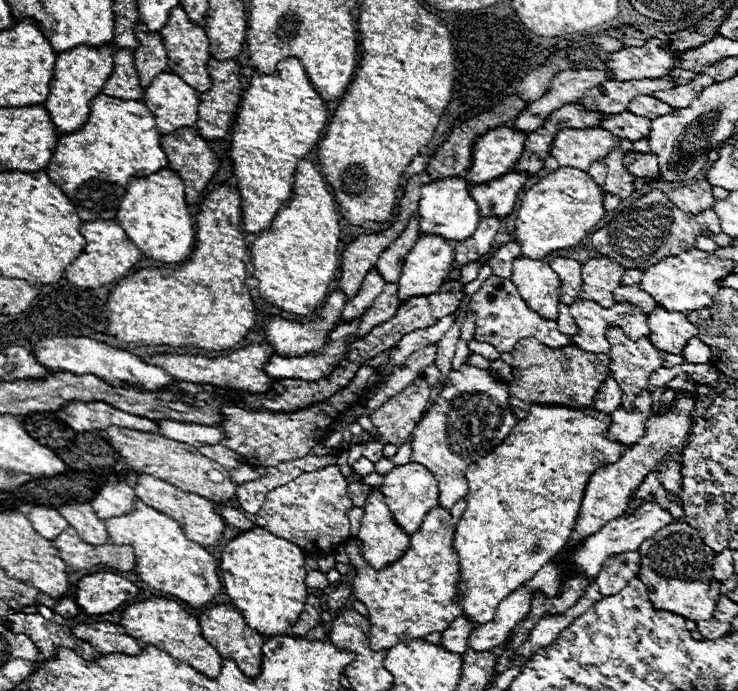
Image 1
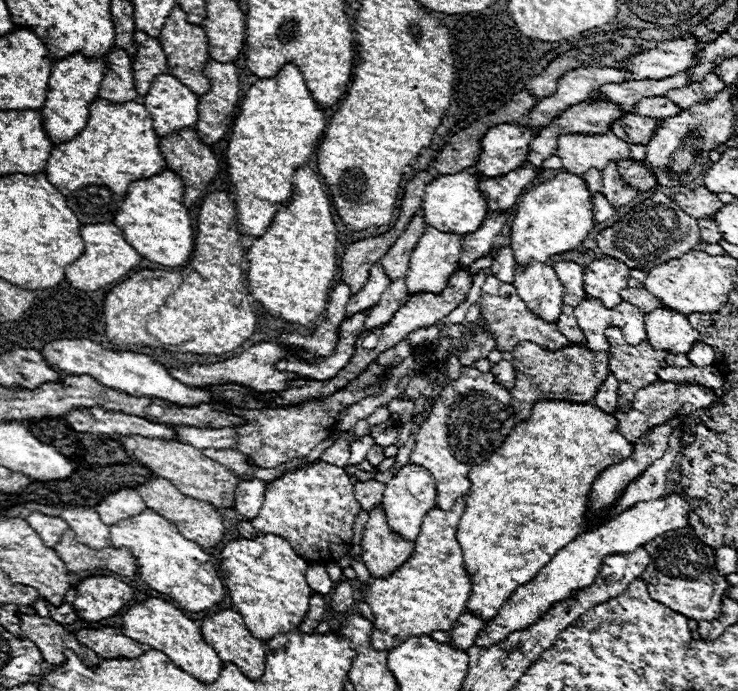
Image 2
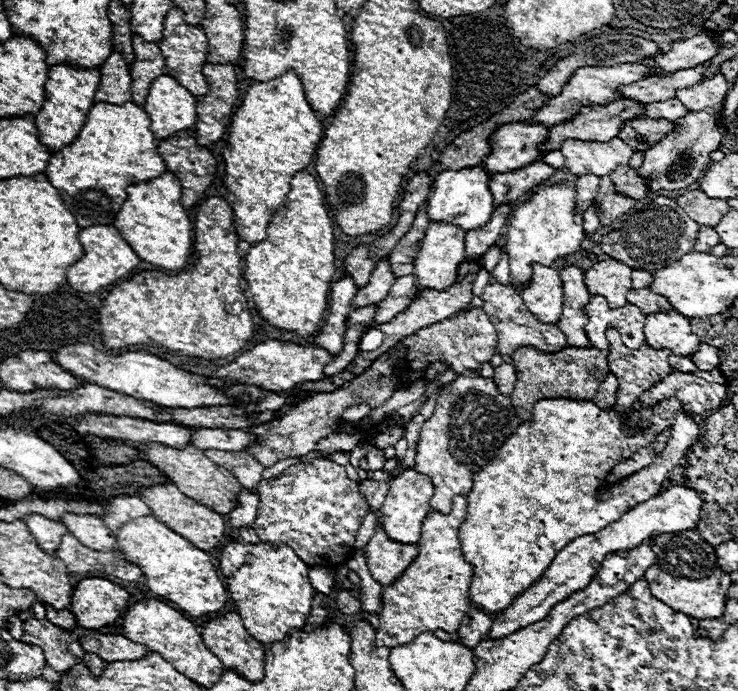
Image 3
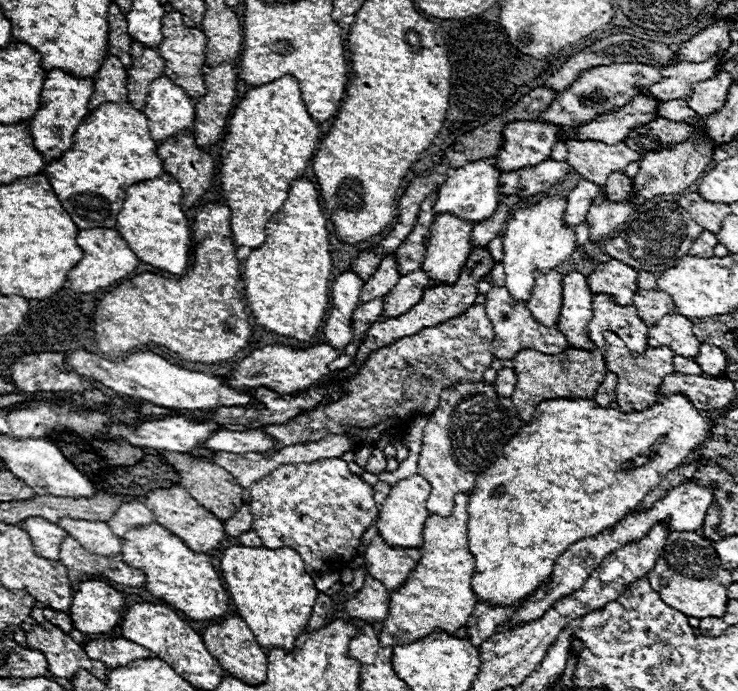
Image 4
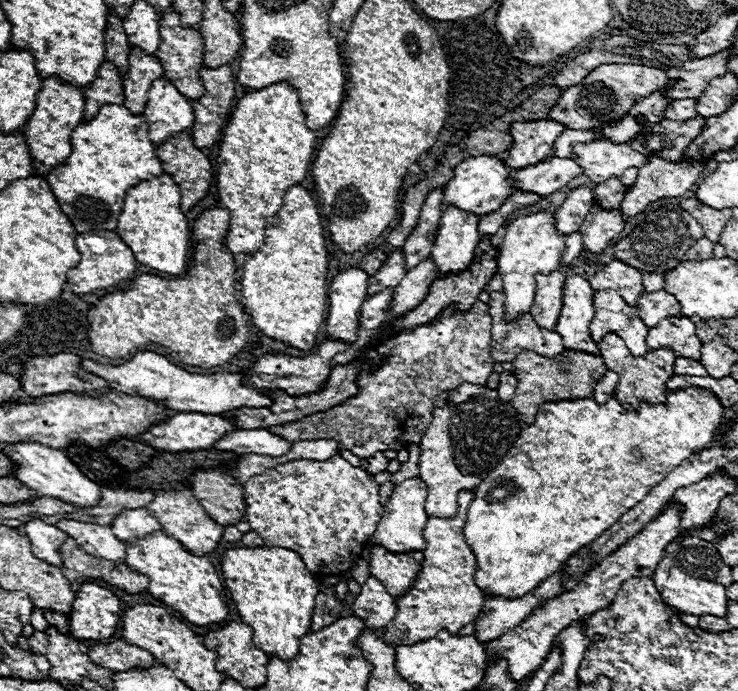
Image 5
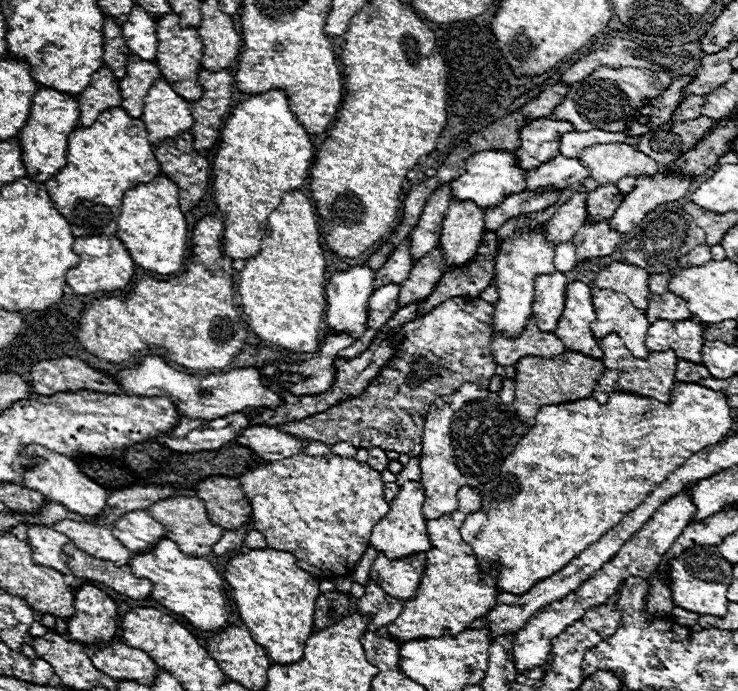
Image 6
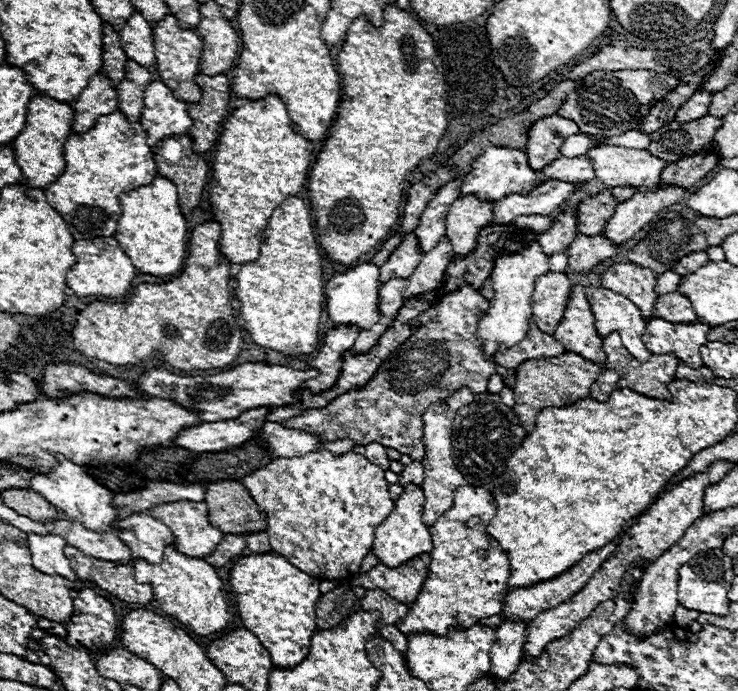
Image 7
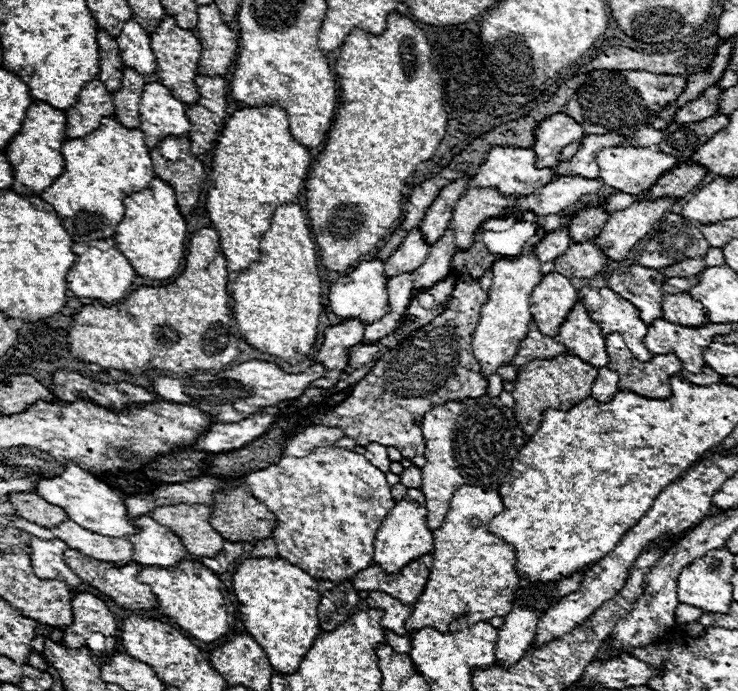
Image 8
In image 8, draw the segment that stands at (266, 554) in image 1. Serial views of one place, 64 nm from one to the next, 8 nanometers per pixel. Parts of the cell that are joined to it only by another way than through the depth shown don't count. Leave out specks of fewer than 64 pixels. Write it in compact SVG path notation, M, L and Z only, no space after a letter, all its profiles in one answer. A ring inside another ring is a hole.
M246 558L236 566L232 586L246 632L264 648L272 668L282 674L296 672L306 650L322 632L316 614L320 602L318 580L284 558Z

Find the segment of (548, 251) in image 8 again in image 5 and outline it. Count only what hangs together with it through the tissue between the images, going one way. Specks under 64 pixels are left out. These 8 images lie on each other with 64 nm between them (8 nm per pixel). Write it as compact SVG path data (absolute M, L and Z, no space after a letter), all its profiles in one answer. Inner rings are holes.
M578 186L576 190L572 190L568 194L568 198L564 200L564 204L560 206L560 210L556 212L556 228L566 236L576 232L582 226L588 210L592 206L592 200L594 200L592 188Z

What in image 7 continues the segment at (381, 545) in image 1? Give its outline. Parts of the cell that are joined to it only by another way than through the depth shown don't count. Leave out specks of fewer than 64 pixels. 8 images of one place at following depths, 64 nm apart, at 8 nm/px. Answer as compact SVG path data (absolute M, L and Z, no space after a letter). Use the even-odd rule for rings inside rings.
M428 554L414 556L414 560L408 560L406 564L400 564L398 568L390 568L390 566L378 562L366 574L354 576L352 586L380 588L400 602L414 602L416 596L420 594L426 574L428 574L428 564L430 564Z

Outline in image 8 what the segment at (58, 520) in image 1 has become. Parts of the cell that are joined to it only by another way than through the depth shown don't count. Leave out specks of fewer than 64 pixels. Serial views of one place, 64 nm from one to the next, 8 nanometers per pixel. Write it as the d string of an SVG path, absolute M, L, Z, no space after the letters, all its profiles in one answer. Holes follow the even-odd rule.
M32 538L30 540L30 548L32 548L32 566L34 572L40 578L62 578L68 582L68 586L80 586L82 580L68 568L68 564L64 562L64 550L66 544L62 540L40 540L40 538Z

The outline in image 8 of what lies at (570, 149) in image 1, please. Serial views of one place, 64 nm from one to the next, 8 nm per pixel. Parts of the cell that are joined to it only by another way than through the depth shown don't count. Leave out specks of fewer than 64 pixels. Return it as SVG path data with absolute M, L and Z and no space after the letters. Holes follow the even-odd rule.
M610 146L610 148L602 148L596 152L596 160L600 166L600 180L606 186L612 186L616 190L628 192L628 194L642 194L646 190L650 190L656 180L670 170L672 166L678 164L676 158L666 156L662 152L658 152L658 148L650 146L650 148L622 148L622 146Z

